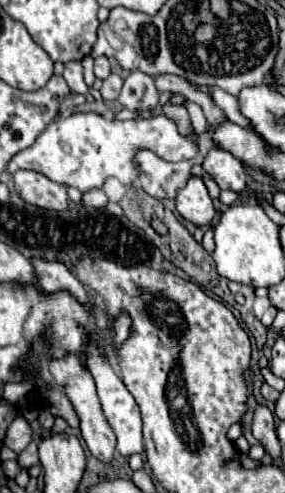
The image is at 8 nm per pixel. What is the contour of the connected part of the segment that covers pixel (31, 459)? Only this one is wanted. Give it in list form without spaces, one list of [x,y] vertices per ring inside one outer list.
[[[36,437],[33,441],[23,450],[18,457],[18,464],[21,467],[28,468],[39,463],[38,456],[38,444],[40,442],[40,437]]]

